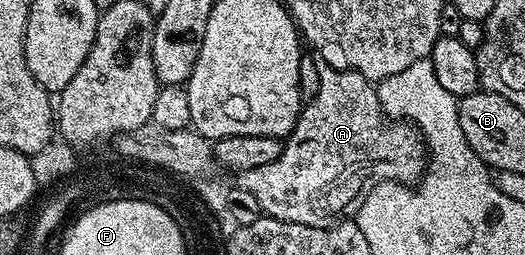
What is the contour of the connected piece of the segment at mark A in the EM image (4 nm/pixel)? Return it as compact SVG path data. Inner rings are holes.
M320 62L318 94L314 94L314 98L301 107L300 116L292 127L292 133L283 141L278 158L274 158L274 162L266 162L266 166L239 173L238 186L242 190L250 190L250 194L258 198L258 206L263 215L299 224L306 218L314 218L314 227L322 228L322 206L326 204L328 208L328 204L340 202L340 194L348 192L350 188L362 188L366 180L358 178L358 172L366 166L366 162L374 162L376 158L392 160L406 156L426 156L424 136L420 129L406 120L393 120L384 115L373 81L357 72Z

